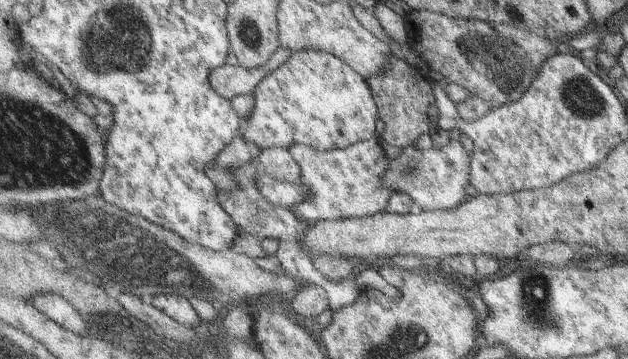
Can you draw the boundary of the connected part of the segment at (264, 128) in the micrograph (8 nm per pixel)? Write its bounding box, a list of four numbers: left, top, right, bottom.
[240,49,381,152]

